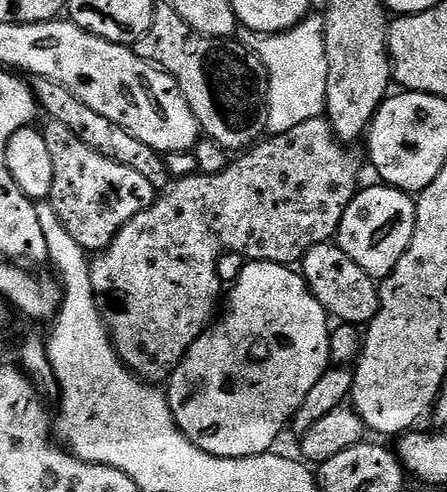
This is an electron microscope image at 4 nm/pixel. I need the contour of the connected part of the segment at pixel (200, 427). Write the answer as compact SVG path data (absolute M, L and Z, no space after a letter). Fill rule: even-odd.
M246 261L239 277L229 286L228 296L225 298L224 308L221 310L220 316L211 324L209 329L205 329L201 333L196 339L196 343L192 343L192 347L186 352L184 359L178 364L176 371L169 379L170 410L182 434L192 443L196 443L196 447L200 447L200 451L208 451L208 455L213 457L251 457L252 455L271 452L275 448L274 440L281 435L285 425L287 428L293 422L295 411L300 407L300 403L304 403L308 391L312 391L316 379L323 377L326 370L331 368L331 332L332 325L328 320L326 308L312 295L312 291L306 286L301 272L295 271L288 265L277 265L267 261Z

